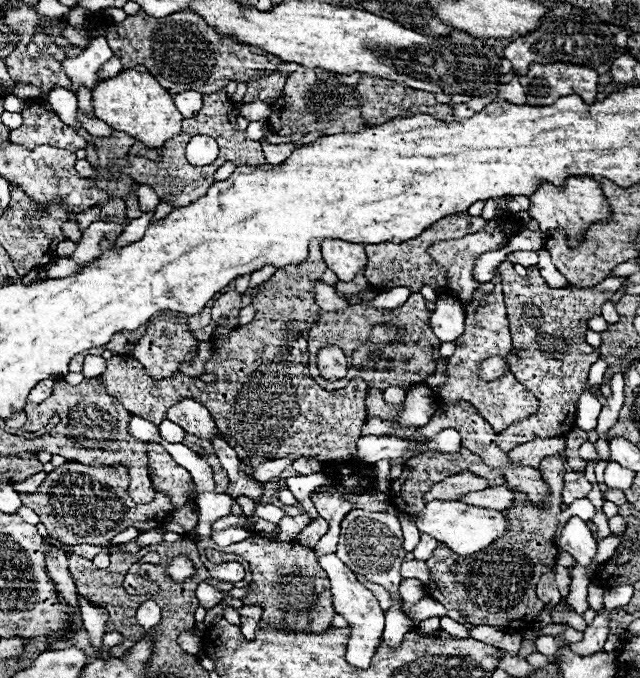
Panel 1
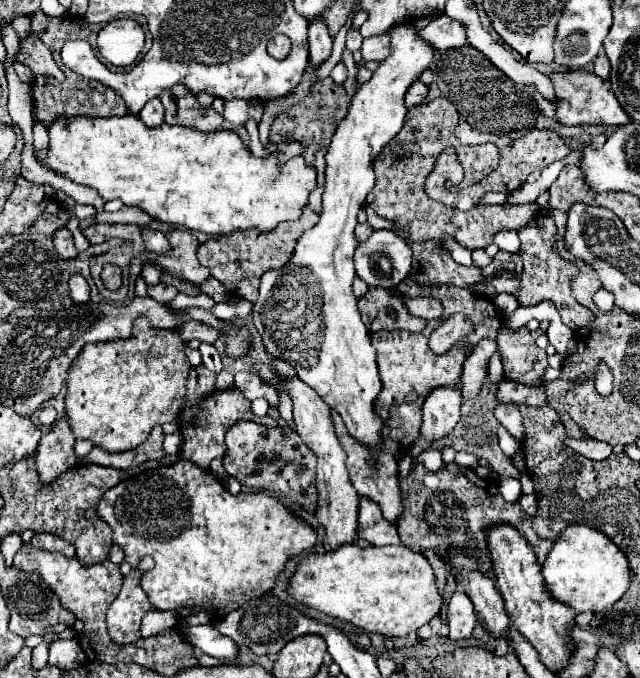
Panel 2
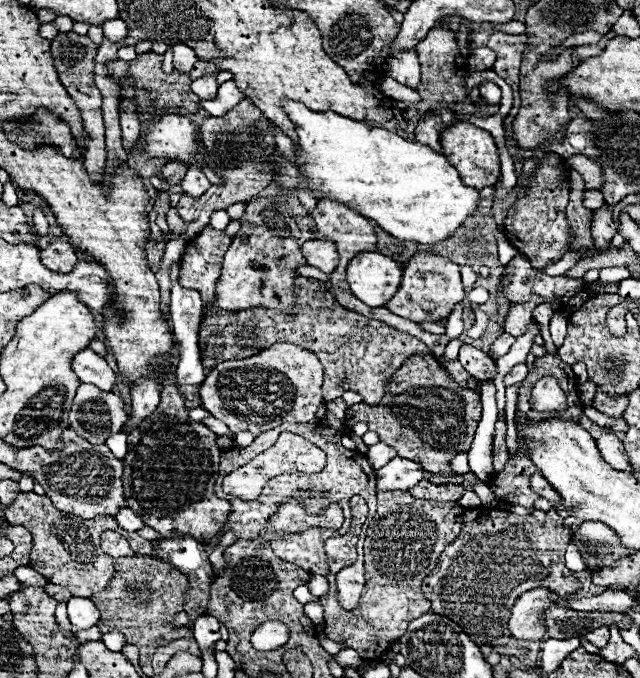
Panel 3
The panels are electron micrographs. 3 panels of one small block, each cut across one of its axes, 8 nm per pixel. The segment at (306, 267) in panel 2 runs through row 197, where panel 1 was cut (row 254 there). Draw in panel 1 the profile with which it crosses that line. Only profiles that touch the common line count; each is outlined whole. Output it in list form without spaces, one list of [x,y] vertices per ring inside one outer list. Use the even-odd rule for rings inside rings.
[[[324,240],[322,256],[328,268],[342,282],[350,282],[360,270],[366,268],[366,262],[368,262],[368,256],[362,244],[352,244],[352,242],[342,242],[342,240]]]

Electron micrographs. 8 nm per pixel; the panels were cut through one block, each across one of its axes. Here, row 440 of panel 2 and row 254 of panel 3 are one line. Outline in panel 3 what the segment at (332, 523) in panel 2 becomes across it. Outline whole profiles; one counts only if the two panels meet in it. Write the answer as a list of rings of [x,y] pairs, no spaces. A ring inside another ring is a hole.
[[[330,238],[304,242],[302,254],[310,266],[320,268],[326,274],[334,272],[338,266],[338,248],[334,246],[334,242],[330,242]]]

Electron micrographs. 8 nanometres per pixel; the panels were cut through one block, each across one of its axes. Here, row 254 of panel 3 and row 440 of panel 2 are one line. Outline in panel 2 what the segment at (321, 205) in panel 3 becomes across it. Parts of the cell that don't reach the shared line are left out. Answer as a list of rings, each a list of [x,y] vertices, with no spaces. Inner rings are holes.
[[[332,410],[332,420],[334,420],[334,426],[336,426],[336,436],[342,444],[342,448],[348,452],[348,460],[346,460],[346,466],[348,466],[348,472],[350,472],[350,480],[356,488],[356,492],[360,496],[368,496],[370,500],[374,500],[376,504],[380,504],[382,508],[382,514],[384,518],[390,522],[390,524],[396,524],[400,514],[402,514],[402,492],[400,492],[400,482],[398,482],[398,468],[396,468],[396,460],[394,456],[390,456],[388,452],[380,452],[378,454],[378,462],[376,466],[370,466],[370,452],[360,444],[360,442],[354,442],[354,438],[350,438],[342,418],[338,416],[338,412]]]

